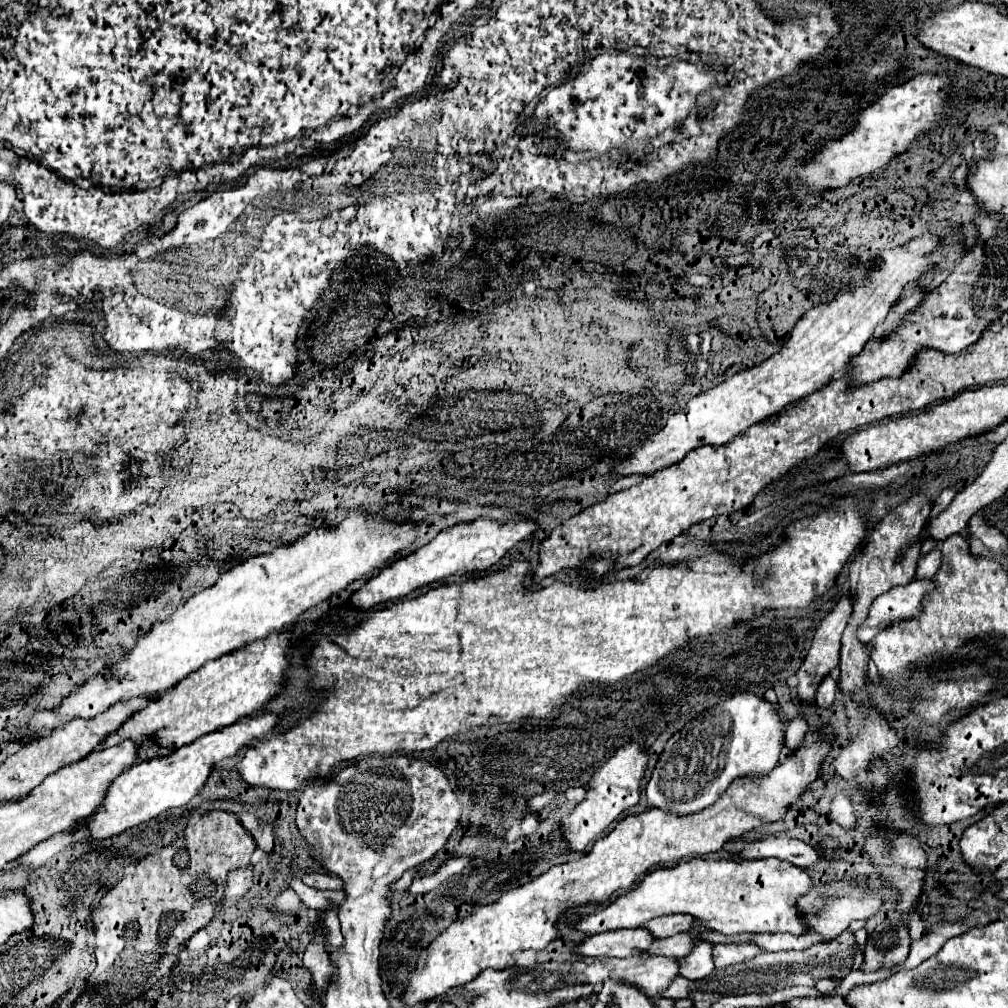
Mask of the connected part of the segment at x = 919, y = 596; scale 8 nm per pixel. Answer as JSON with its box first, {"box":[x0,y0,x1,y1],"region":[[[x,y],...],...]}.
{"box":[858,581,934,643],"region":[[[912,581],[904,587],[894,587],[892,591],[876,597],[868,609],[868,619],[860,627],[858,635],[862,643],[870,643],[882,629],[900,619],[912,619],[922,613],[922,599],[934,589],[932,581]]]}

